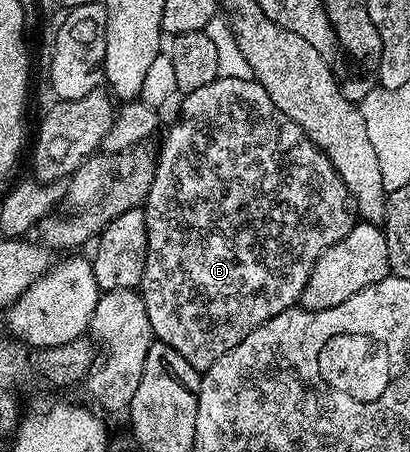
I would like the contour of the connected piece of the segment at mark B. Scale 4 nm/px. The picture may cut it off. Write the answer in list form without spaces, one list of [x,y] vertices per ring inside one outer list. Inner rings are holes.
[[[218,76],[213,82],[204,84],[203,88],[184,95],[180,100],[181,115],[169,130],[169,139],[161,150],[161,159],[155,162],[151,188],[143,203],[147,220],[147,264],[141,277],[139,293],[145,301],[154,339],[169,345],[179,352],[179,356],[183,356],[183,360],[187,360],[187,364],[204,372],[211,368],[211,364],[215,364],[215,360],[219,360],[219,356],[231,352],[231,348],[235,348],[235,344],[242,342],[252,330],[300,303],[303,288],[319,256],[323,256],[331,244],[343,240],[343,236],[349,234],[355,225],[355,211],[347,188],[339,172],[335,172],[331,160],[327,160],[323,151],[308,138],[303,128],[299,128],[299,124],[295,124],[295,120],[291,120],[291,116],[286,116],[271,101],[271,96],[267,96],[267,88],[263,88],[256,78],[231,79]]]

